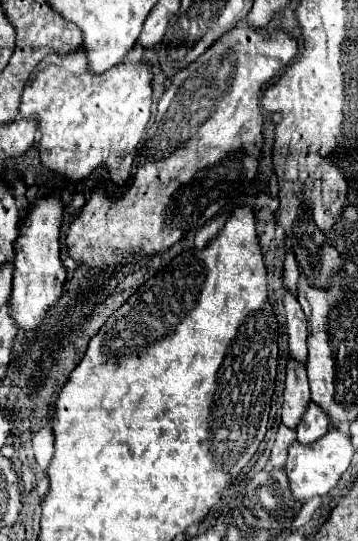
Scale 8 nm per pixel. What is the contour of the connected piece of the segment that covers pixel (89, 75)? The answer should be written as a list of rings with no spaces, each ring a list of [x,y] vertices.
[[[79,49],[75,53],[65,53],[65,55],[61,55],[61,53],[47,55],[33,69],[33,73],[25,85],[23,101],[19,107],[23,119],[39,121],[41,163],[47,169],[65,173],[71,181],[81,181],[95,167],[103,165],[113,173],[111,175],[113,181],[123,185],[125,177],[119,175],[119,167],[139,147],[139,143],[145,135],[145,127],[151,117],[151,93],[153,93],[151,81],[153,81],[153,69],[151,69],[151,63],[147,63],[147,61],[137,61],[137,63],[121,61],[119,65],[111,67],[105,73],[93,73],[89,69],[87,53],[83,49]]]

